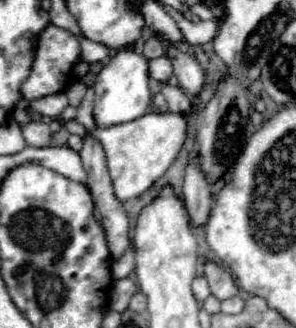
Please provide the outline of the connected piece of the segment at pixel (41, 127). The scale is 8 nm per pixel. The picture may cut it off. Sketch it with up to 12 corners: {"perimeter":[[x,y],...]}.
{"perimeter":[[45,122],[21,126],[29,146],[49,146],[51,130]]}

